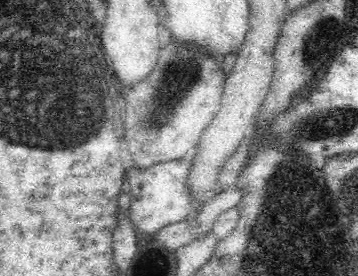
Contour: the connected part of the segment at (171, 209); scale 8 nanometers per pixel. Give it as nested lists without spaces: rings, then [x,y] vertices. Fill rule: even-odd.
[[[190,155],[178,161],[155,163],[145,169],[137,169],[134,165],[127,168],[125,184],[130,195],[129,216],[136,233],[151,235],[166,225],[179,223],[186,219],[198,204],[198,199],[192,197],[188,190],[187,180],[193,159]]]

